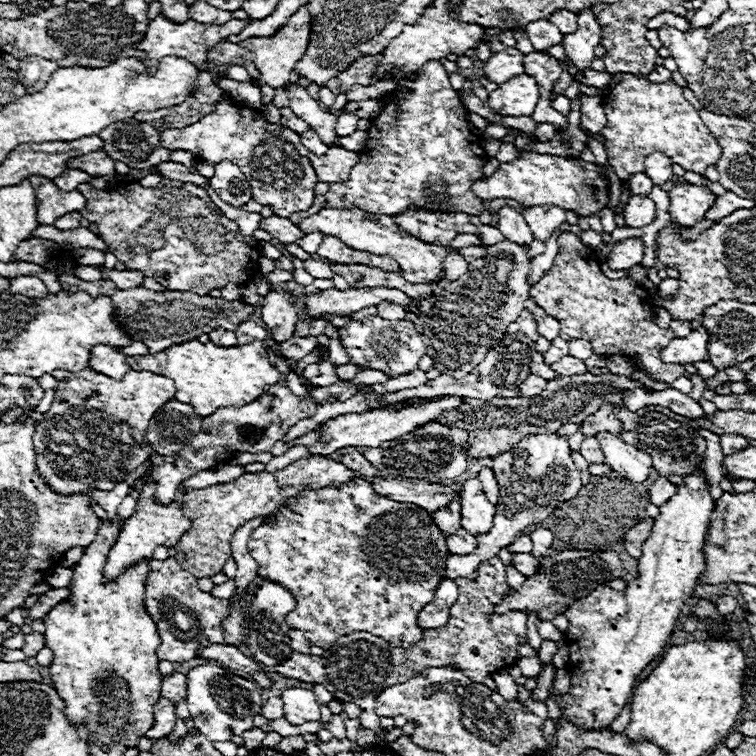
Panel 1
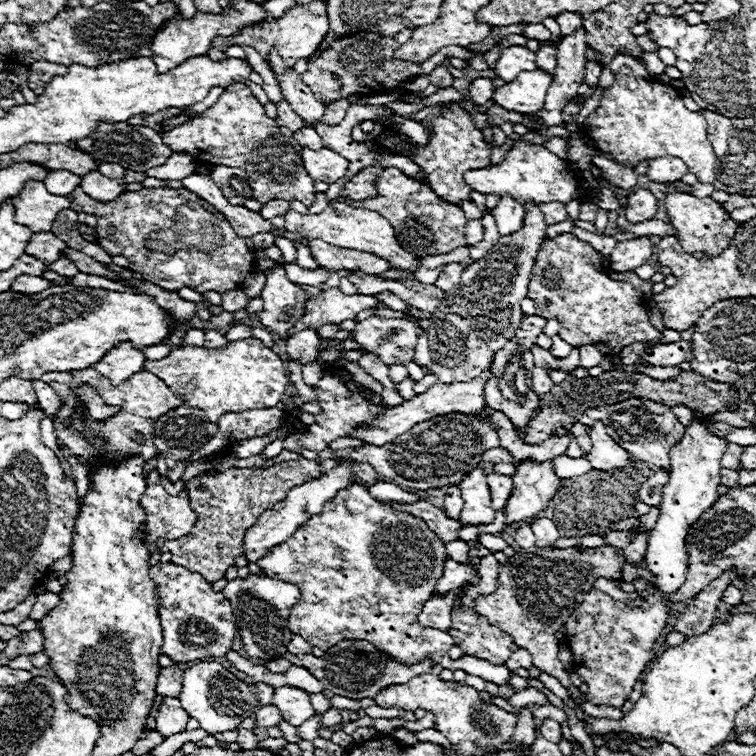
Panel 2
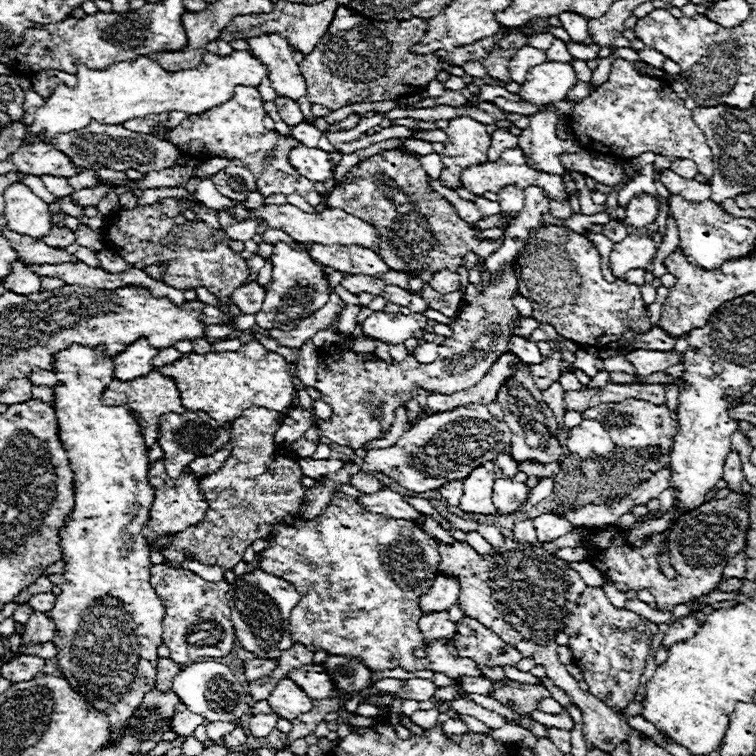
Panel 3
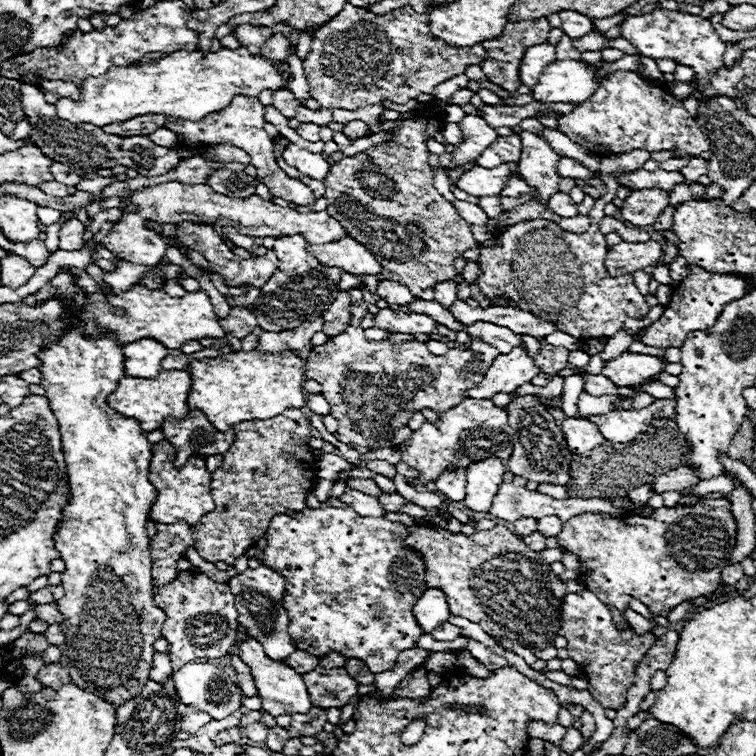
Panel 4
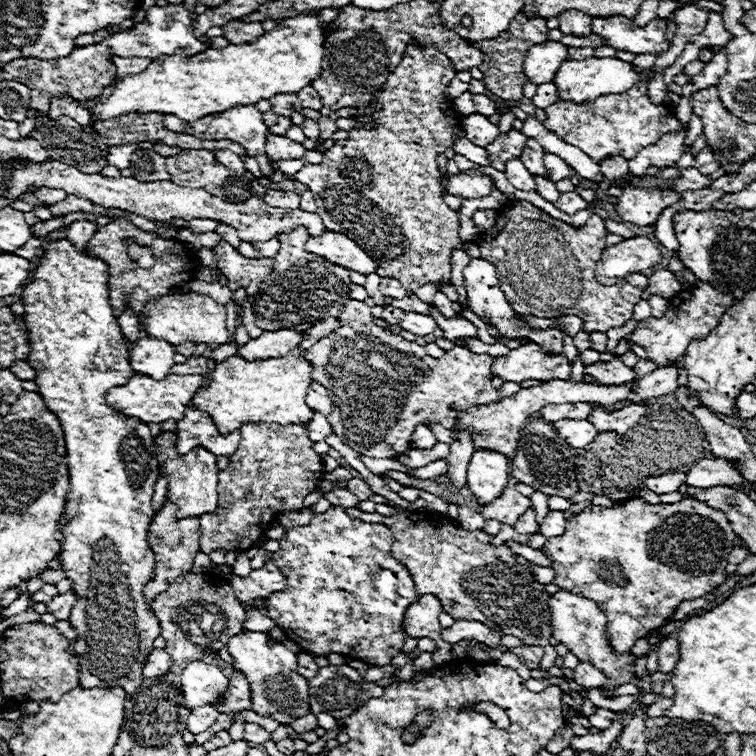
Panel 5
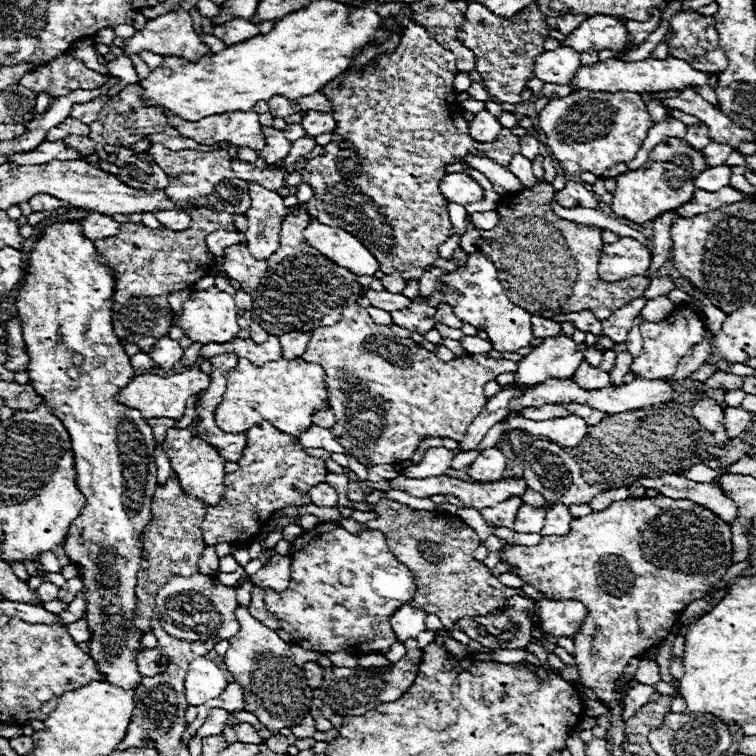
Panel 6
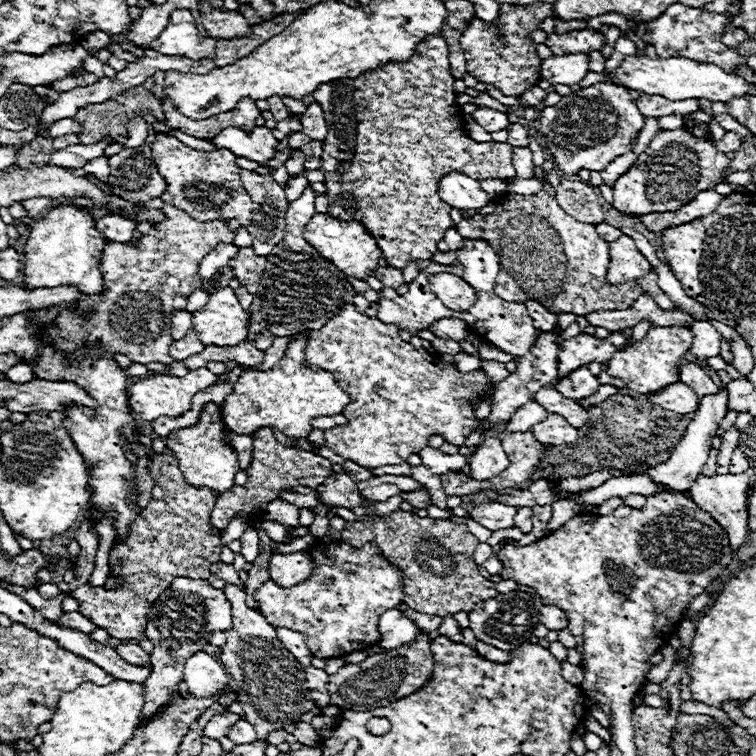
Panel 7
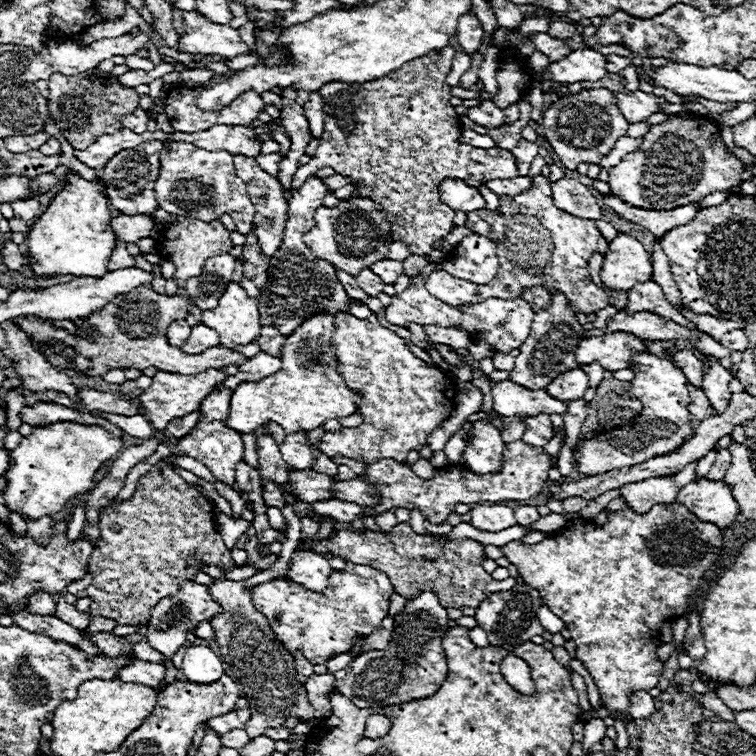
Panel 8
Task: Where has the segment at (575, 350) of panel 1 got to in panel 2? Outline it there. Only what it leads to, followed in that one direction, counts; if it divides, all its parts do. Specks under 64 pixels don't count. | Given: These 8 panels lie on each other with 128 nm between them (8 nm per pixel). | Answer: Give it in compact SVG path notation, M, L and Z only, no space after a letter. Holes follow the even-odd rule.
M592 344L590 346L580 346L578 352L580 352L580 366L584 366L584 368L598 366L604 360L604 354L598 352Z

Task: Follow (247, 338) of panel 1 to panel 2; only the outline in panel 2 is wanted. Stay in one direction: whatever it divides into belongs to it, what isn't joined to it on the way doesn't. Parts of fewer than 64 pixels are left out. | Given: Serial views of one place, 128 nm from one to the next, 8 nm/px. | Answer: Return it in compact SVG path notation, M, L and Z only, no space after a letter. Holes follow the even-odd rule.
M234 324L226 330L226 340L228 342L234 342L234 340L244 340L244 338L250 338L250 326L246 324Z

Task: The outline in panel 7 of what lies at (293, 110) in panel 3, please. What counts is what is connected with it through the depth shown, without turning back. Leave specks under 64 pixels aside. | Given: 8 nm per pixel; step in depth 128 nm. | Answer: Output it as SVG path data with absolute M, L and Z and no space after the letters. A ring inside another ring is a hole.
M270 96L266 102L270 104L270 112L276 116L276 120L282 120L282 118L290 116L290 110L288 110L288 106L282 102L282 98L278 98L278 96Z

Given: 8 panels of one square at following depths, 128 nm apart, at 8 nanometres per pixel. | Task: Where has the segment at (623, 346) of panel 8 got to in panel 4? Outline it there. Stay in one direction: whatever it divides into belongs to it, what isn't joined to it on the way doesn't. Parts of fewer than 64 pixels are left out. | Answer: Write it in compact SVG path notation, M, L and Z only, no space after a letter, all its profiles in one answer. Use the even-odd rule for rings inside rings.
M516 346L508 354L500 354L492 366L488 368L486 376L476 388L464 392L466 398L492 398L498 392L514 392L518 386L530 382L538 376L540 370L536 368L534 360L522 346Z

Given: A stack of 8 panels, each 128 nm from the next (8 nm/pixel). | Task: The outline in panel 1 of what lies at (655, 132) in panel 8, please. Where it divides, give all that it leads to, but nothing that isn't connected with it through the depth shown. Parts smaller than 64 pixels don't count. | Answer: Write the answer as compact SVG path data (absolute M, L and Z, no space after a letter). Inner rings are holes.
M630 196L626 210L624 210L624 220L626 226L632 228L644 228L648 224L652 224L656 218L656 206L650 198L644 196Z

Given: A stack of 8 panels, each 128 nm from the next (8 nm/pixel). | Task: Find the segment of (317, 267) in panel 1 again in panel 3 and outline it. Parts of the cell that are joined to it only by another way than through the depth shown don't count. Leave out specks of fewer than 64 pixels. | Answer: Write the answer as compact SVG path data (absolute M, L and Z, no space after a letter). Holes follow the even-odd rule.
M268 228L264 234L262 234L262 240L264 242L269 242L275 244L278 241L282 241L288 243L292 246L296 245L297 243L285 232L278 230L278 229L270 229Z

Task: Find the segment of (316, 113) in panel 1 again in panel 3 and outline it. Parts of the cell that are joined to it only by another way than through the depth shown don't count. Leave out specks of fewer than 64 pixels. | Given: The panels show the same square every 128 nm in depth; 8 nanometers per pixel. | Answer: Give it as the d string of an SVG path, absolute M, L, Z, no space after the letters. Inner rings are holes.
M280 34L256 36L248 40L252 52L262 60L270 70L270 82L278 96L288 96L298 100L308 94L304 76L298 70L298 64L292 60L292 48Z

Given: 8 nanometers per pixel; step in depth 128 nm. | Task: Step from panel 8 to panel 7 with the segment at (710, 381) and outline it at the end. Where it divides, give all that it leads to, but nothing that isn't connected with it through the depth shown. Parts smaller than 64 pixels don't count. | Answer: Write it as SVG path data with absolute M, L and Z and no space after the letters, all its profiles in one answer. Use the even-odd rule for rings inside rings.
M720 390L716 396L704 396L700 402L700 410L694 414L694 420L688 424L684 438L680 440L680 444L676 446L674 454L660 466L650 468L648 476L652 476L656 482L664 484L666 488L678 488L678 490L688 490L690 484L696 480L696 476L700 474L702 464L708 460L708 450L712 444L712 438L722 422L722 418L726 416L726 402L728 402L728 394L724 390Z

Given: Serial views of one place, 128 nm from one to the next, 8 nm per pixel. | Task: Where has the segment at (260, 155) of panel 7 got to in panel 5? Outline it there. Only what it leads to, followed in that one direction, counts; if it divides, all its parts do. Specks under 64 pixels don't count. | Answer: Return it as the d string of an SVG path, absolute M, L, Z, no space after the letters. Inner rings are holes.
M268 134L268 156L272 160L298 160L304 158L306 148L286 136Z

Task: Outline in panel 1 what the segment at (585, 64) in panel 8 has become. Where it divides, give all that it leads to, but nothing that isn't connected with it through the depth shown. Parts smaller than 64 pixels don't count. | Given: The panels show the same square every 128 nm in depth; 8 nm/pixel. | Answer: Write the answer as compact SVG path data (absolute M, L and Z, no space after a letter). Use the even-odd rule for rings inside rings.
M506 48L502 52L496 52L488 62L484 62L484 76L496 84L508 82L514 76L524 74L522 58L524 54L518 52L516 48Z

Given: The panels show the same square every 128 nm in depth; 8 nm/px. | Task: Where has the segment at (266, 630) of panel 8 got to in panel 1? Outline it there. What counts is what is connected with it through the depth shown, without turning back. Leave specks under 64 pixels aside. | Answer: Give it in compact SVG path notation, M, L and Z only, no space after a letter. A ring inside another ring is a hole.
M288 688L280 696L284 700L284 718L292 726L320 720L320 704L316 702L316 696L312 690Z

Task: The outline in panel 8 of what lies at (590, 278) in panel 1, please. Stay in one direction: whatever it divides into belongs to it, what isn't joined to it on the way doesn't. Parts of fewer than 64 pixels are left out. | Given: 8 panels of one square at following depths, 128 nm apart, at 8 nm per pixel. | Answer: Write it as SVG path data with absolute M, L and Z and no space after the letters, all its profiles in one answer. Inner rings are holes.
M534 176L534 184L518 196L500 196L500 206L494 212L486 208L482 208L480 212L468 212L464 226L478 236L486 236L496 242L500 268L496 278L486 286L453 277L444 270L432 272L426 278L428 292L432 292L432 296L444 300L452 308L479 303L486 298L512 300L522 296L522 292L532 286L542 286L550 294L562 292L570 300L570 308L582 314L592 314L606 306L626 308L628 304L628 292L598 288L590 280L588 262L594 252L608 252L608 240L598 232L594 220L580 220L572 214L560 212L552 200L550 180L544 176ZM554 252L556 260L552 260Z

